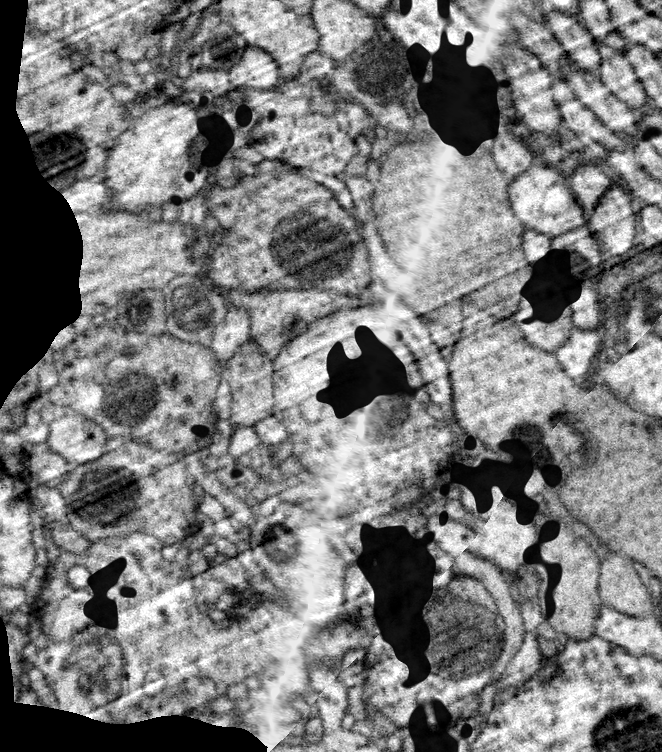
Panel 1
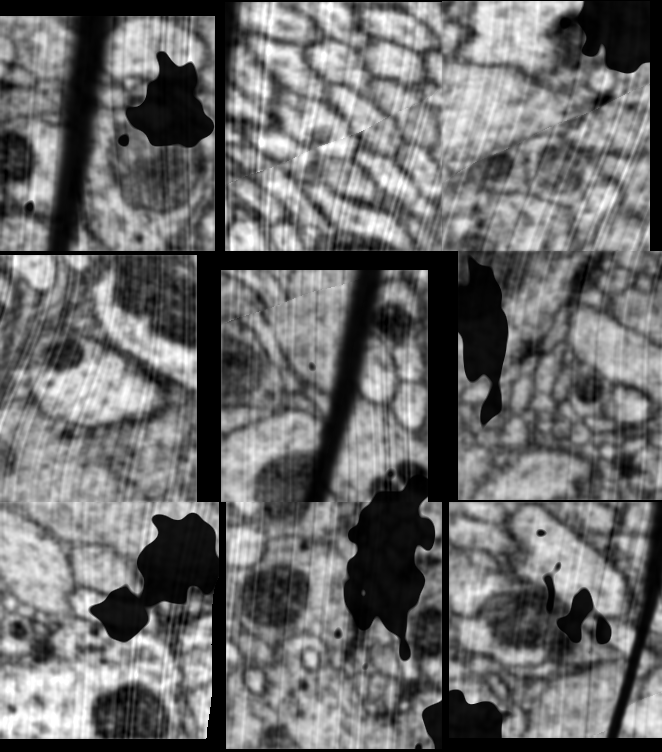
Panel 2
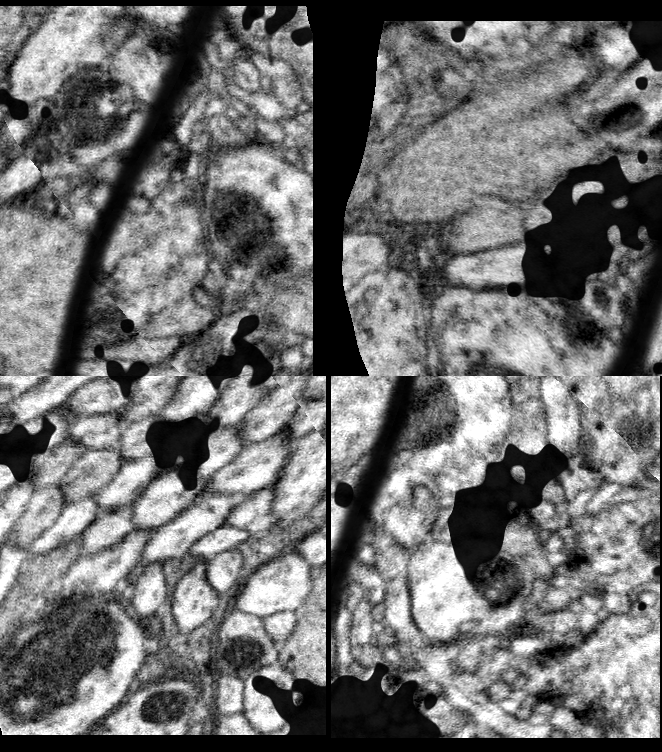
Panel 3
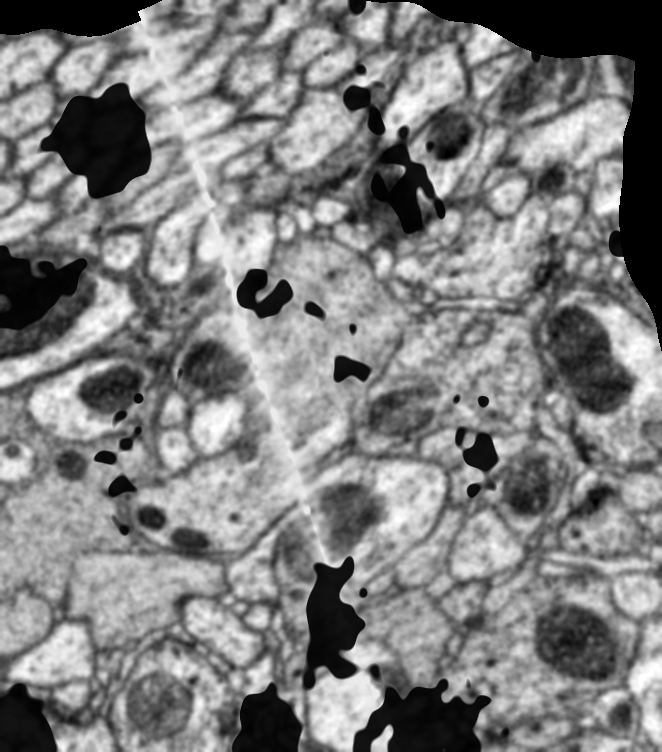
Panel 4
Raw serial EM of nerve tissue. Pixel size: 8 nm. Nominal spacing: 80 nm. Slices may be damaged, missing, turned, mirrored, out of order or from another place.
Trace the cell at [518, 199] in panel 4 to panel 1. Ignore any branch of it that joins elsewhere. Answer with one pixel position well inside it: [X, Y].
[255, 69]

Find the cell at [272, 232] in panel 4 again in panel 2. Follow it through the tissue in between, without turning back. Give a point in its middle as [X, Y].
[642, 711]

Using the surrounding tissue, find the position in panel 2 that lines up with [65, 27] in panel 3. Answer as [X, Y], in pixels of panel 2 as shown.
[555, 544]

